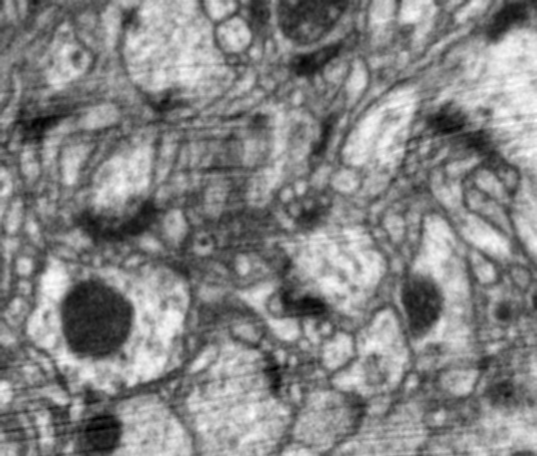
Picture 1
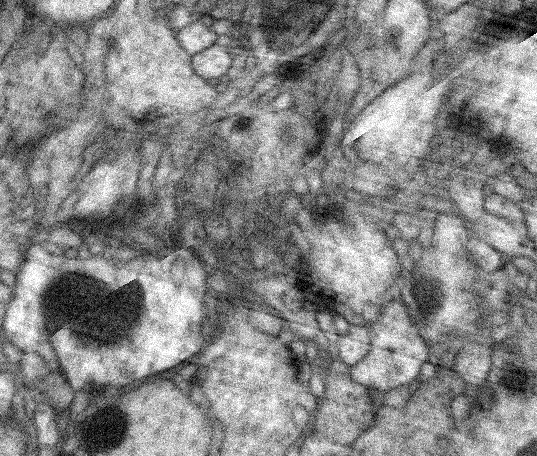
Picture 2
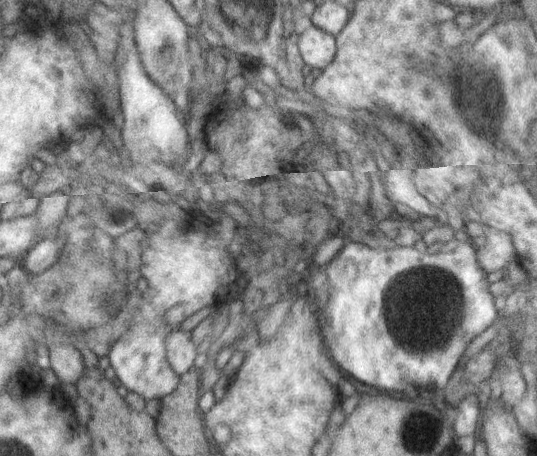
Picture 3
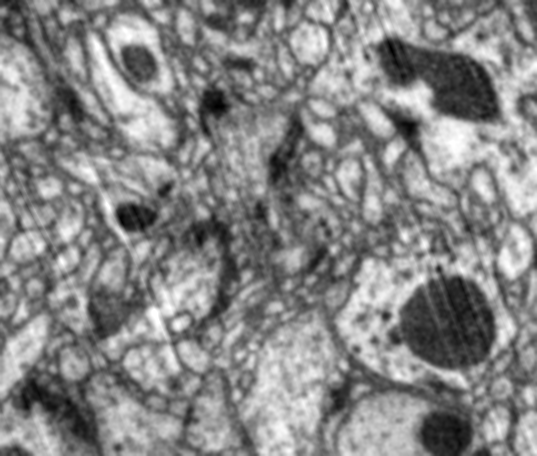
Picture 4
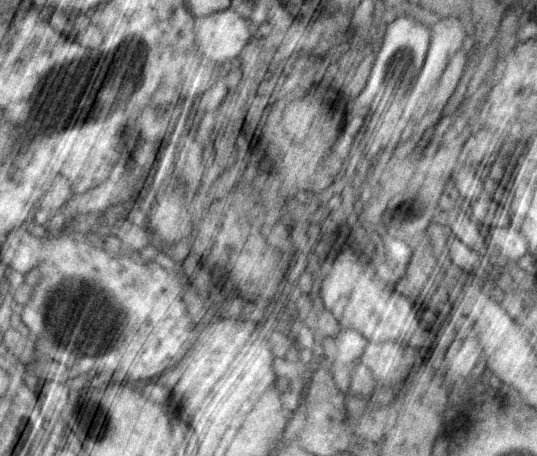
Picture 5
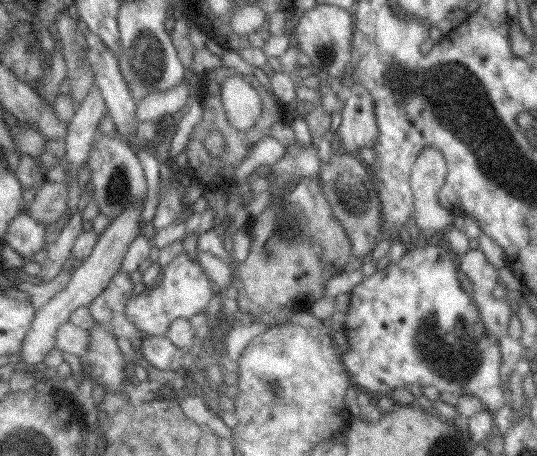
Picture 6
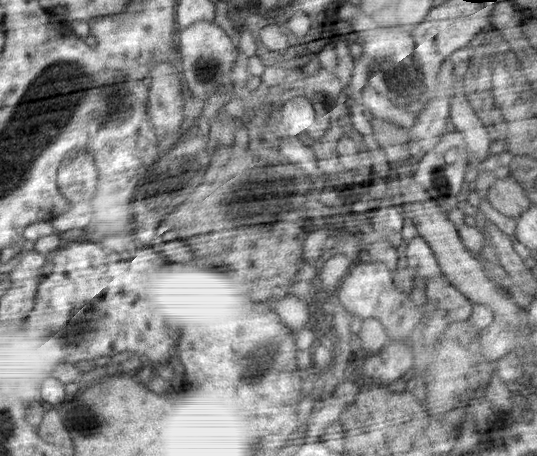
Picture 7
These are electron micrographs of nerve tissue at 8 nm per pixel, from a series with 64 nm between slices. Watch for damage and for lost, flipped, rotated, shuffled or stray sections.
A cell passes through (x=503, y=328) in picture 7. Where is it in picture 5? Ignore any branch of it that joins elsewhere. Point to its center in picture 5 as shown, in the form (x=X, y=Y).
(x=462, y=355)

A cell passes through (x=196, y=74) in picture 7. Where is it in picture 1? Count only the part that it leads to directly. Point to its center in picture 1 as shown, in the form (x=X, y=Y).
(x=238, y=33)

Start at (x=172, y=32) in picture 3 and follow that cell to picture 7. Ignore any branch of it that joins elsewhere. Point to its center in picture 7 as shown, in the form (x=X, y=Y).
(x=406, y=73)

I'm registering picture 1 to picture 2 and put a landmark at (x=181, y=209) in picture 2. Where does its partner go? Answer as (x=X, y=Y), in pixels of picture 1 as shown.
(x=191, y=219)

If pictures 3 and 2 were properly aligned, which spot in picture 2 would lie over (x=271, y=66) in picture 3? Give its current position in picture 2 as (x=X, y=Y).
(x=264, y=73)

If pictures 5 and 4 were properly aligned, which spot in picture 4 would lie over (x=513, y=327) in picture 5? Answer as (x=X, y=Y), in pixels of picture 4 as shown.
(x=23, y=329)

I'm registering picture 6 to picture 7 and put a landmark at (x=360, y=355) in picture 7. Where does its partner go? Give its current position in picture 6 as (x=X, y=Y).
(x=180, y=372)

